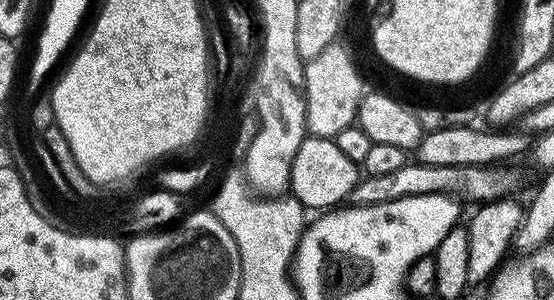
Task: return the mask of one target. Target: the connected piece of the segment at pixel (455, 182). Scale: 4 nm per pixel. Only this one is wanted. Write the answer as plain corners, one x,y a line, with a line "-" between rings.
409,161
383,177
361,178
359,185
352,190
351,202
357,207
362,205
378,205
386,201
398,201
398,197
418,197
438,193
450,195
457,200
469,199
472,205
492,203
495,199
511,196
512,186
516,183
516,175
508,165
480,166
478,164
464,164
461,167
454,165
428,165
419,161

